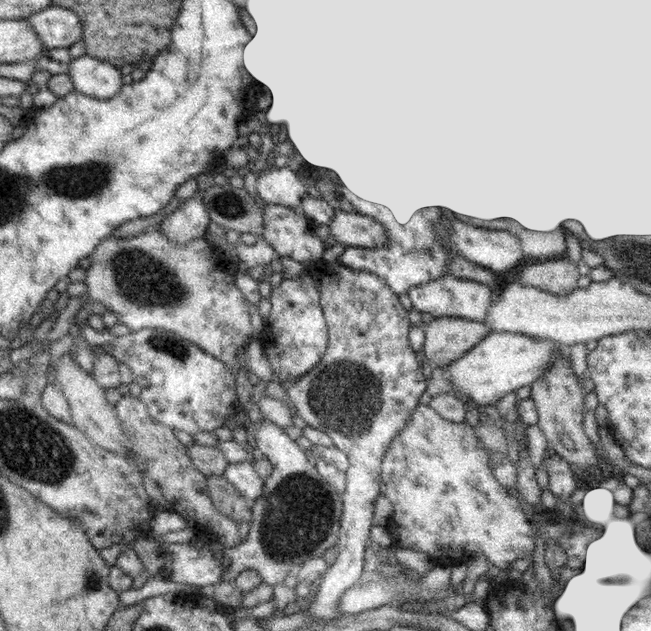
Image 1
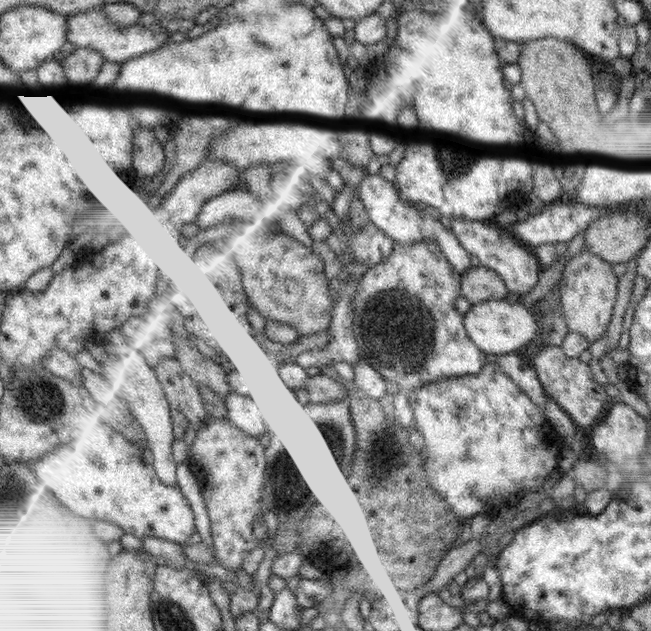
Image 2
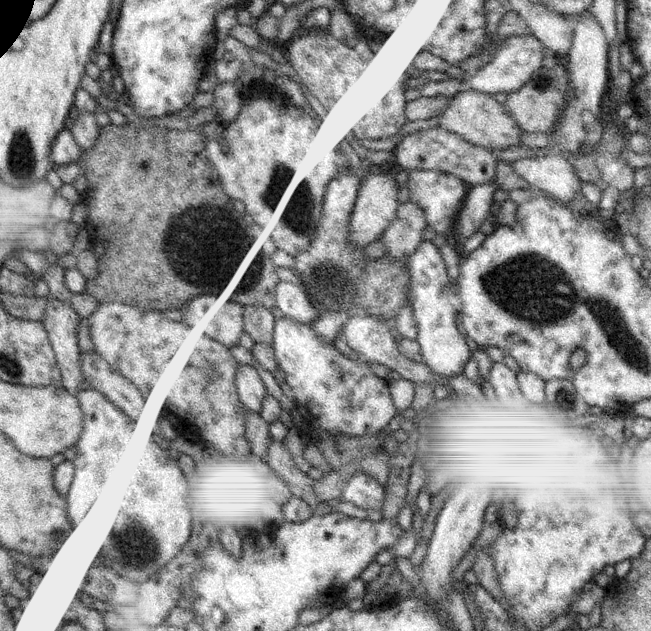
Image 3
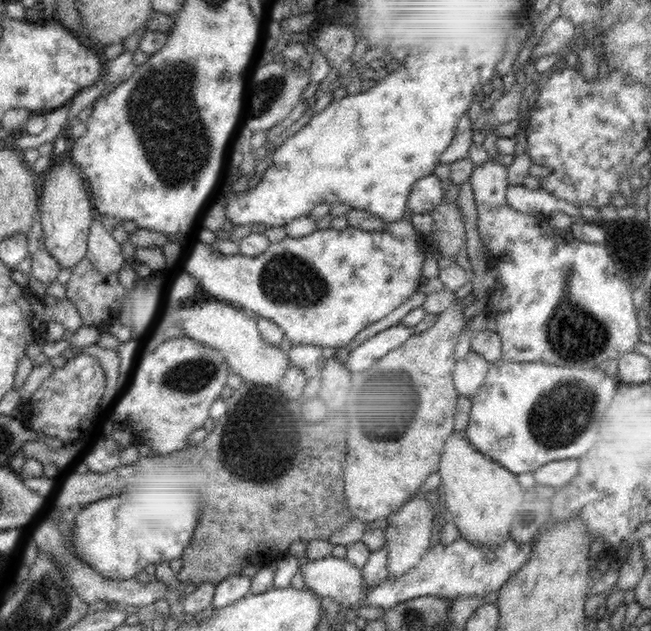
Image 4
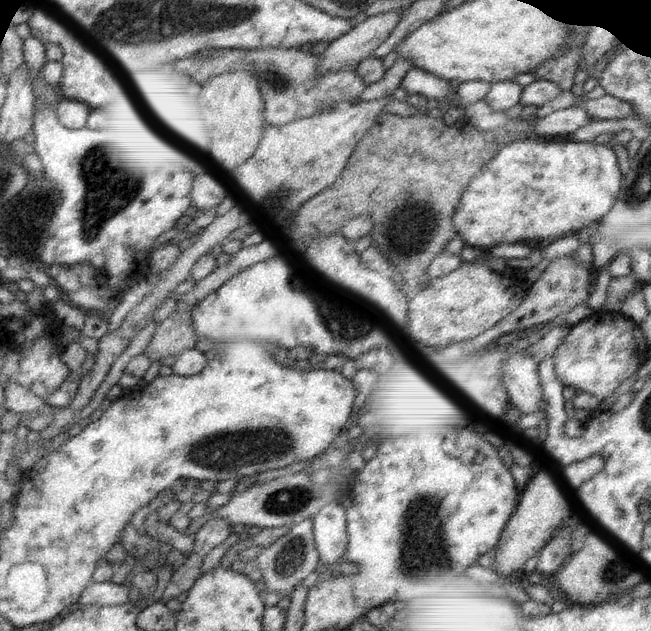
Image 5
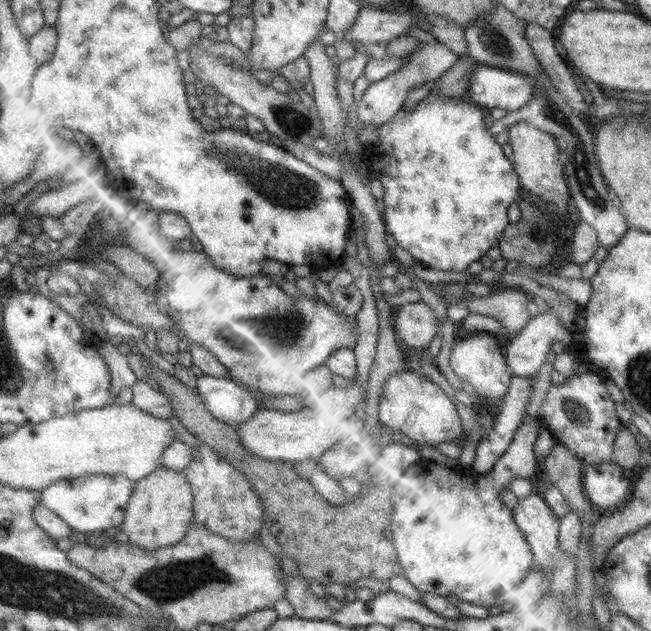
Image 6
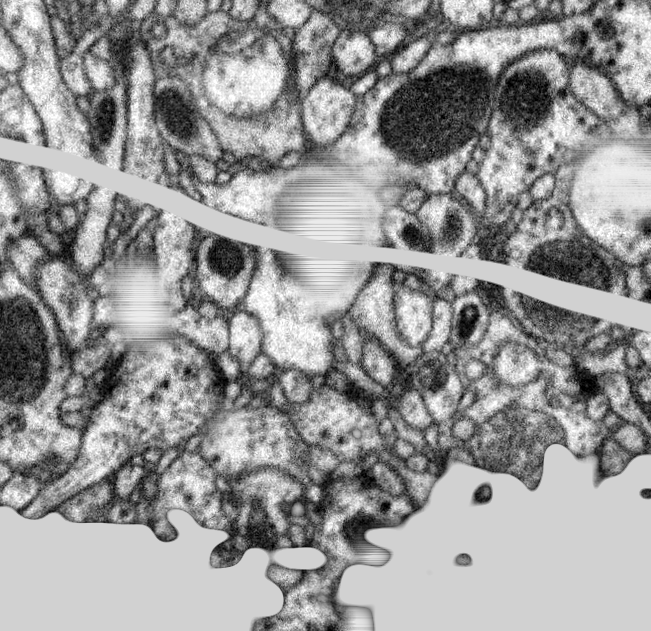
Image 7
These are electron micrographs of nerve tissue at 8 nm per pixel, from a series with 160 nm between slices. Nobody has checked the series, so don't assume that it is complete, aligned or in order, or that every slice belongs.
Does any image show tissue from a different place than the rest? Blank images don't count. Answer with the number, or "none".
7

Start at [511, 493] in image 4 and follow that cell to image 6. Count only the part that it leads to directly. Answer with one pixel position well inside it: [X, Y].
[160, 510]

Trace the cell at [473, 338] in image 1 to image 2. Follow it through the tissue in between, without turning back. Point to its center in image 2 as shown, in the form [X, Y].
[480, 284]

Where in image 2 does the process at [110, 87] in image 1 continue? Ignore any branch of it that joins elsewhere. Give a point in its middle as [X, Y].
[91, 29]

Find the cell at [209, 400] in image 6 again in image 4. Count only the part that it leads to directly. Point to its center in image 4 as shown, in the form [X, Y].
[371, 351]

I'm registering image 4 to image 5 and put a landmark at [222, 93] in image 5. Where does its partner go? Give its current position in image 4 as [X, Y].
[493, 486]

